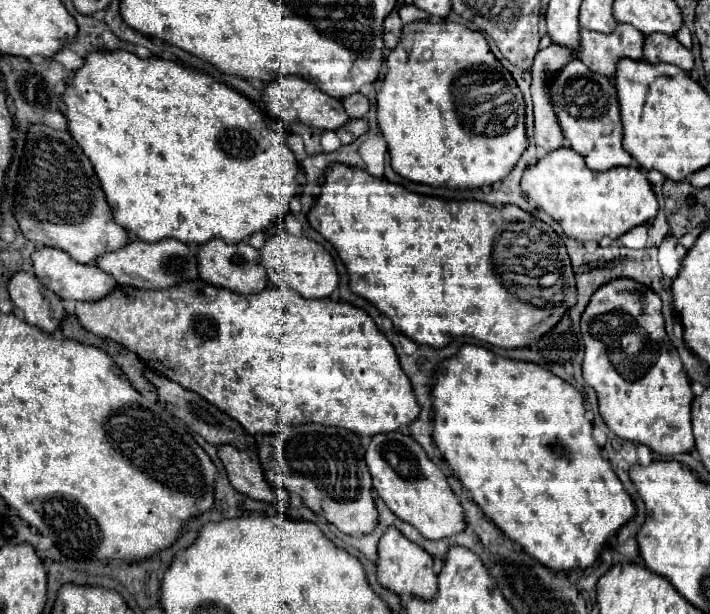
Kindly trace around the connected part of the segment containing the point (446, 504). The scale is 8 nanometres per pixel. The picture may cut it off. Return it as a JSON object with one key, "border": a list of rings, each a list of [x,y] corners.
{"border":[[[406,432],[376,434],[366,446],[366,464],[372,476],[372,486],[376,494],[386,502],[386,506],[404,522],[416,526],[422,536],[430,540],[440,540],[452,536],[464,528],[462,506],[454,492],[450,490],[446,476],[436,468],[436,464],[426,456],[422,446]]]}

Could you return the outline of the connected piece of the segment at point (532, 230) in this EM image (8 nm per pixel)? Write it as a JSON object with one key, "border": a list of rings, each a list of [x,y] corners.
{"border":[[[330,164],[324,174],[322,182],[322,192],[316,198],[314,206],[308,212],[308,222],[314,230],[318,230],[338,252],[342,262],[346,264],[348,270],[348,280],[350,280],[350,290],[366,300],[370,300],[382,314],[386,314],[392,324],[406,334],[410,340],[416,344],[428,344],[434,348],[442,348],[450,344],[450,338],[454,336],[472,336],[480,342],[492,344],[492,346],[502,346],[502,348],[520,348],[528,346],[530,342],[538,340],[542,334],[546,334],[566,310],[570,310],[576,304],[576,282],[574,282],[574,272],[570,258],[566,254],[566,248],[562,240],[556,236],[556,232],[542,220],[534,218],[532,214],[520,210],[514,204],[506,206],[492,206],[480,200],[444,200],[436,196],[424,196],[406,190],[400,184],[394,184],[386,178],[374,178],[362,168],[354,168],[348,164]]]}

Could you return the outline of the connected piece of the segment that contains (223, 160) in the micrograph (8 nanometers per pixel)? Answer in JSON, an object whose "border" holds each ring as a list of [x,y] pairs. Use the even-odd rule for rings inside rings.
{"border":[[[126,50],[124,52],[90,52],[84,58],[84,66],[74,72],[74,78],[70,82],[66,82],[62,102],[66,106],[64,116],[68,120],[68,132],[72,138],[76,138],[76,142],[88,156],[96,176],[104,188],[104,194],[106,194],[108,206],[112,208],[114,220],[122,228],[126,228],[128,232],[138,236],[140,240],[156,242],[160,238],[176,238],[184,244],[192,244],[192,242],[204,244],[212,238],[222,238],[232,244],[242,242],[246,236],[252,236],[254,232],[262,232],[268,224],[280,220],[288,212],[288,204],[290,204],[292,196],[296,196],[296,192],[298,192],[298,180],[296,180],[298,166],[296,166],[296,158],[294,158],[292,150],[286,144],[288,132],[285,129],[276,131],[266,128],[264,116],[252,108],[252,104],[246,96],[242,96],[240,92],[232,90],[230,86],[226,86],[226,84],[214,80],[212,76],[198,72],[194,68],[180,66],[176,62],[162,60],[162,58],[138,58],[136,54],[126,52]]]}

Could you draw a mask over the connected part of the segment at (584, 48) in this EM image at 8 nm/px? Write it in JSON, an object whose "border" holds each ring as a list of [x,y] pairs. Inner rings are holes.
{"border":[[[618,24],[610,34],[582,30],[576,56],[588,68],[592,68],[592,72],[614,76],[612,72],[616,70],[616,62],[620,58],[624,56],[632,60],[644,58],[642,44],[644,34],[636,32],[636,28],[632,28],[630,24]]]}

